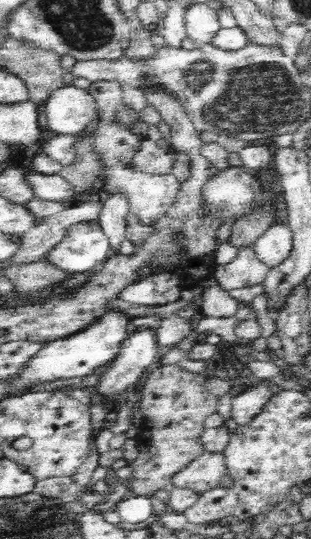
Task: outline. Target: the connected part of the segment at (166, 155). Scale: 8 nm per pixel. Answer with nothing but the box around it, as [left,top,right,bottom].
[126,139,173,176]

